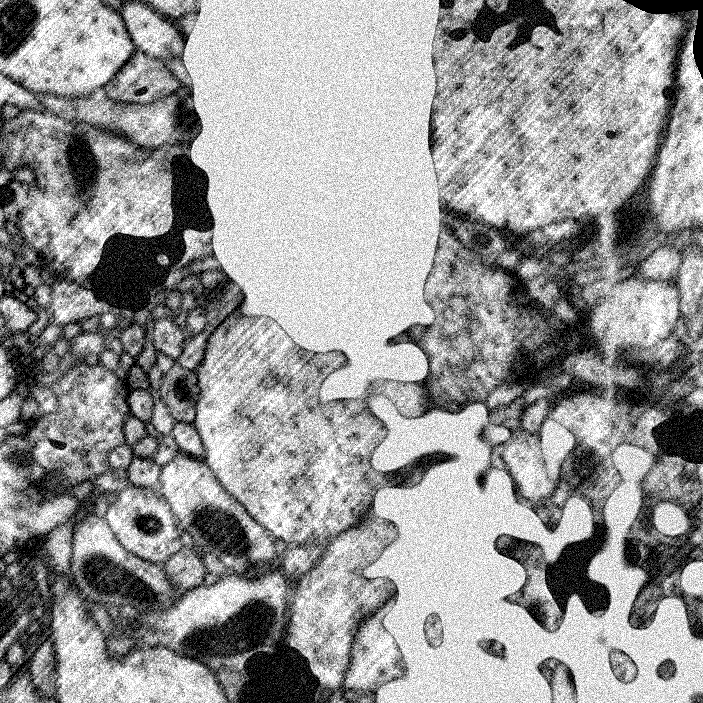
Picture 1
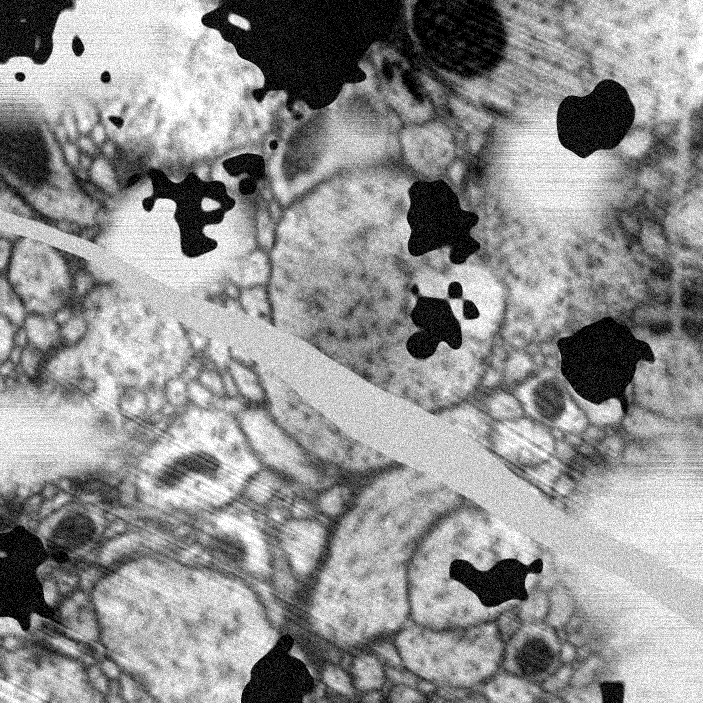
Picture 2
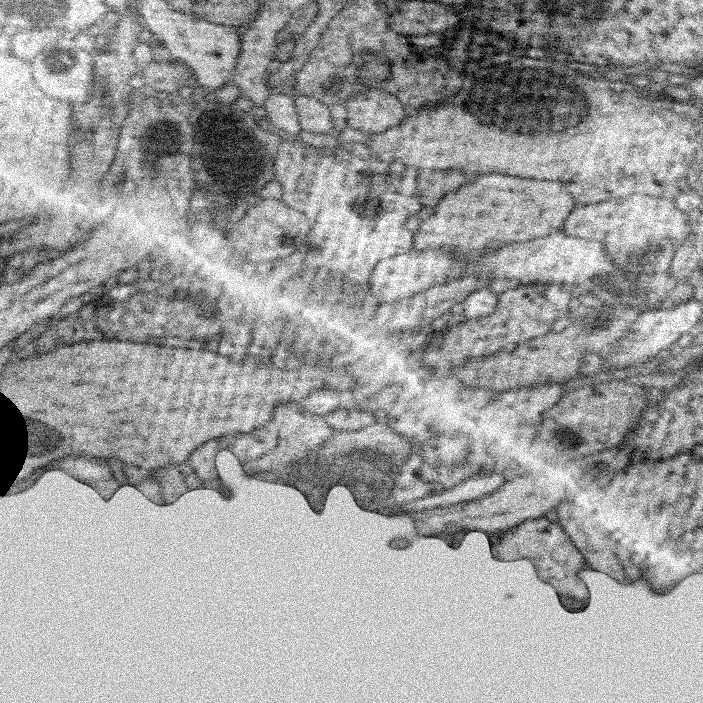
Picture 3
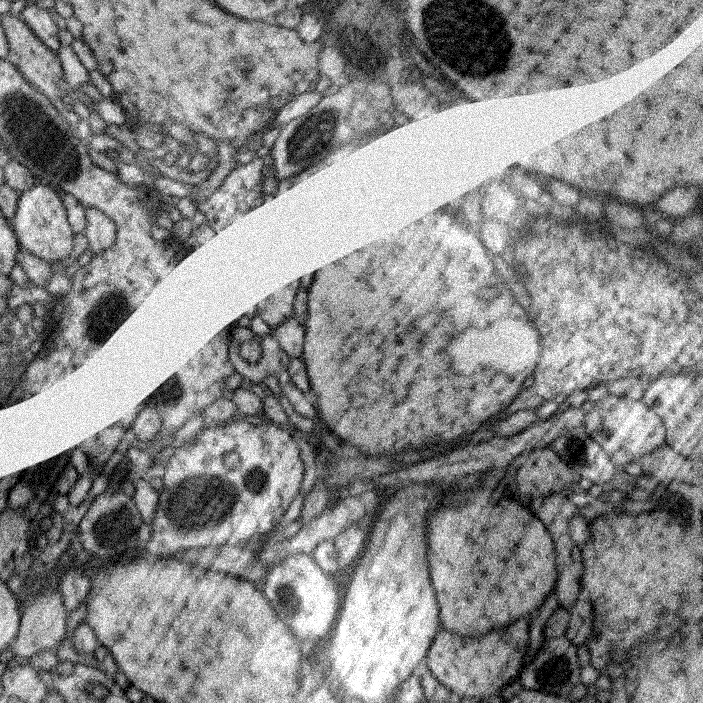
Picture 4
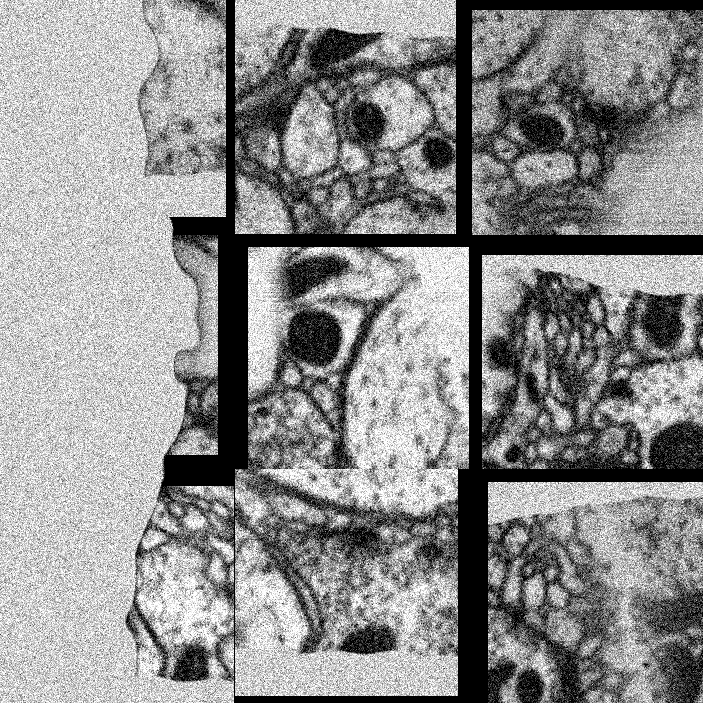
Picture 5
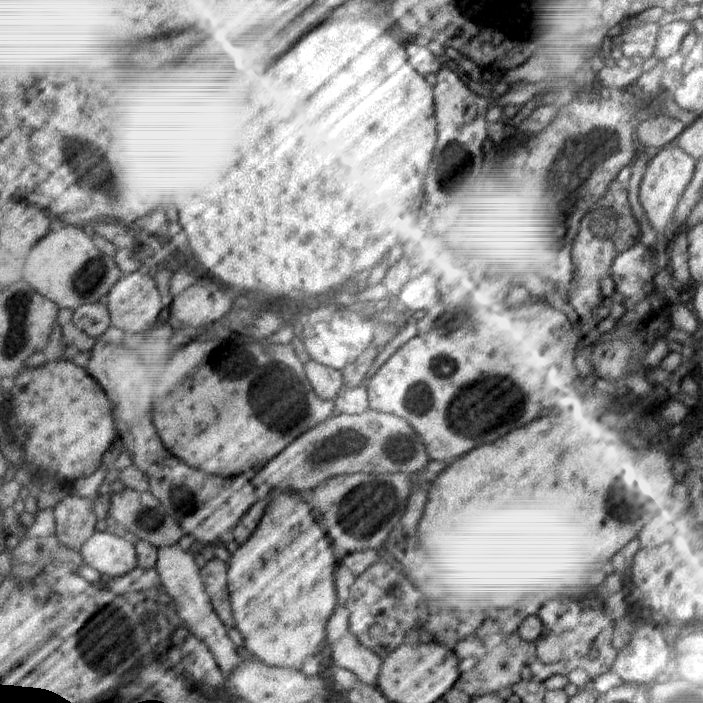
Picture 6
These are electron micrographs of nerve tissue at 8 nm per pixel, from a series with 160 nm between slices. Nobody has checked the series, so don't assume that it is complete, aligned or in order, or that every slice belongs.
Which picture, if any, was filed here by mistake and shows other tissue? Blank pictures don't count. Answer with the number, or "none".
3

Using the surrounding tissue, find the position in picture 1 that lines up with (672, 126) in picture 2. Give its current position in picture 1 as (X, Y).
(596, 219)

